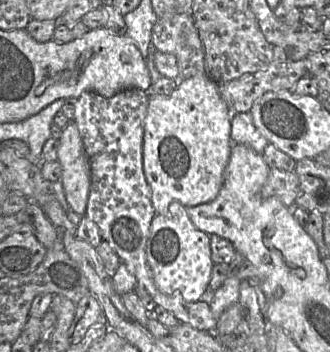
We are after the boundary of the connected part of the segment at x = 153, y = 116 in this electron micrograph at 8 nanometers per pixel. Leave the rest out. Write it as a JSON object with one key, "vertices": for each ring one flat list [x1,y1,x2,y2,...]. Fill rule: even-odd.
{"vertices":[[206,73,180,80,178,87,169,95,149,94,149,107,144,121,143,168,155,214,165,215,173,201,190,207,211,202,218,196,233,145,232,115,233,111,220,95,219,83]]}

